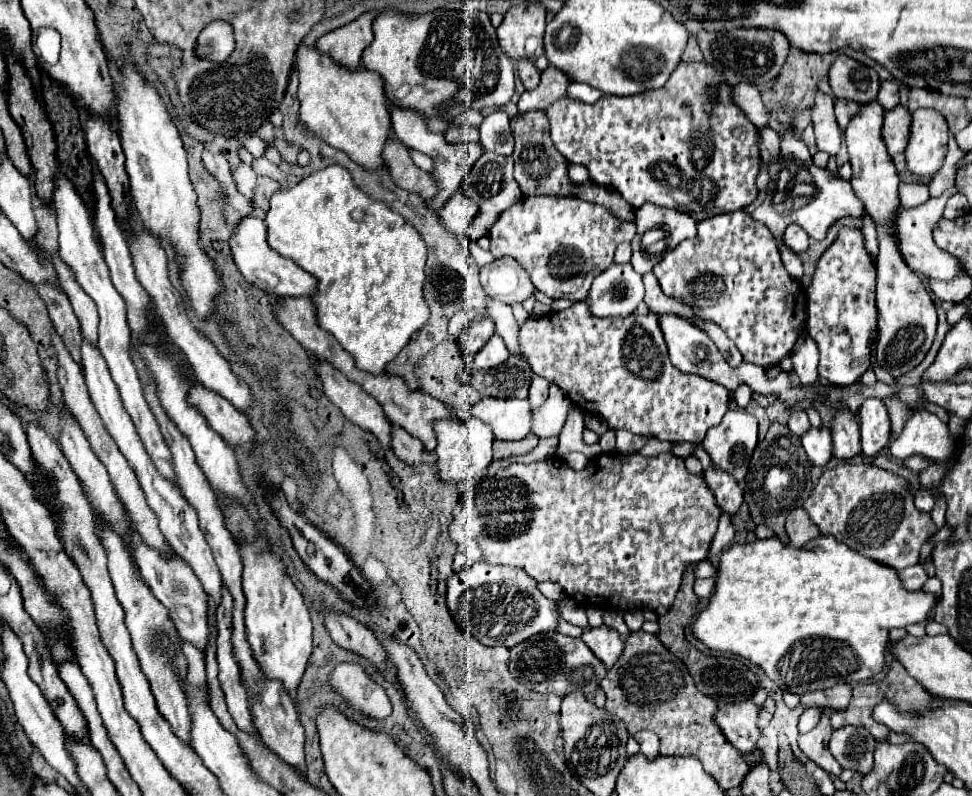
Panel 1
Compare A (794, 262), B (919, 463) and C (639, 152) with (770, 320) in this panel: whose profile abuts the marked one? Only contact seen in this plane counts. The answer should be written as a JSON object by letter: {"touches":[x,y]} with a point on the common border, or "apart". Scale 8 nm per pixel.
{"A":{"touches":[784,267]},"B":"apart","C":{"touches":[721,213]}}

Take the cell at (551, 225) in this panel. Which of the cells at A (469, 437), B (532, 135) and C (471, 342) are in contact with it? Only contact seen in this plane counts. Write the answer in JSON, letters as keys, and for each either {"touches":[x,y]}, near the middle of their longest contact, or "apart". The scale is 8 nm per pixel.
{"A":"apart","B":{"touches":[555,195]},"C":"apart"}

